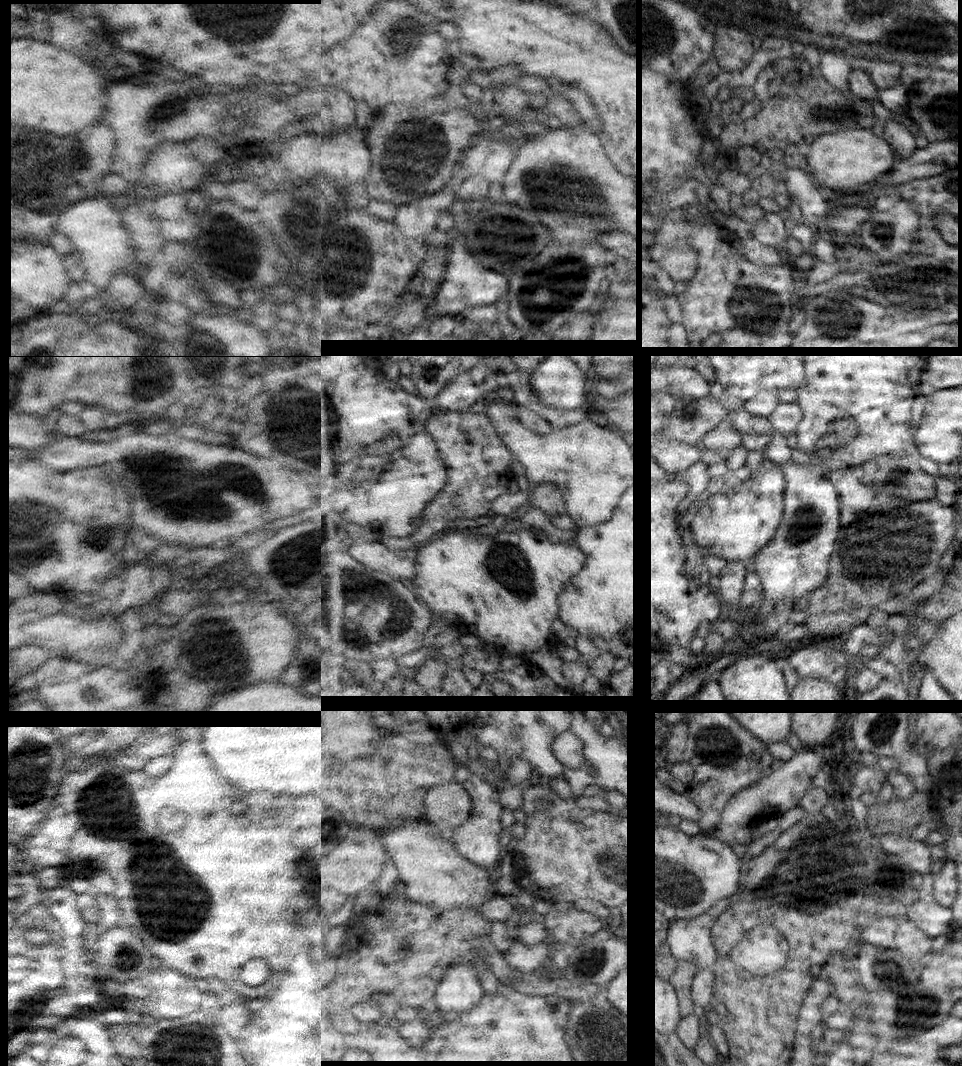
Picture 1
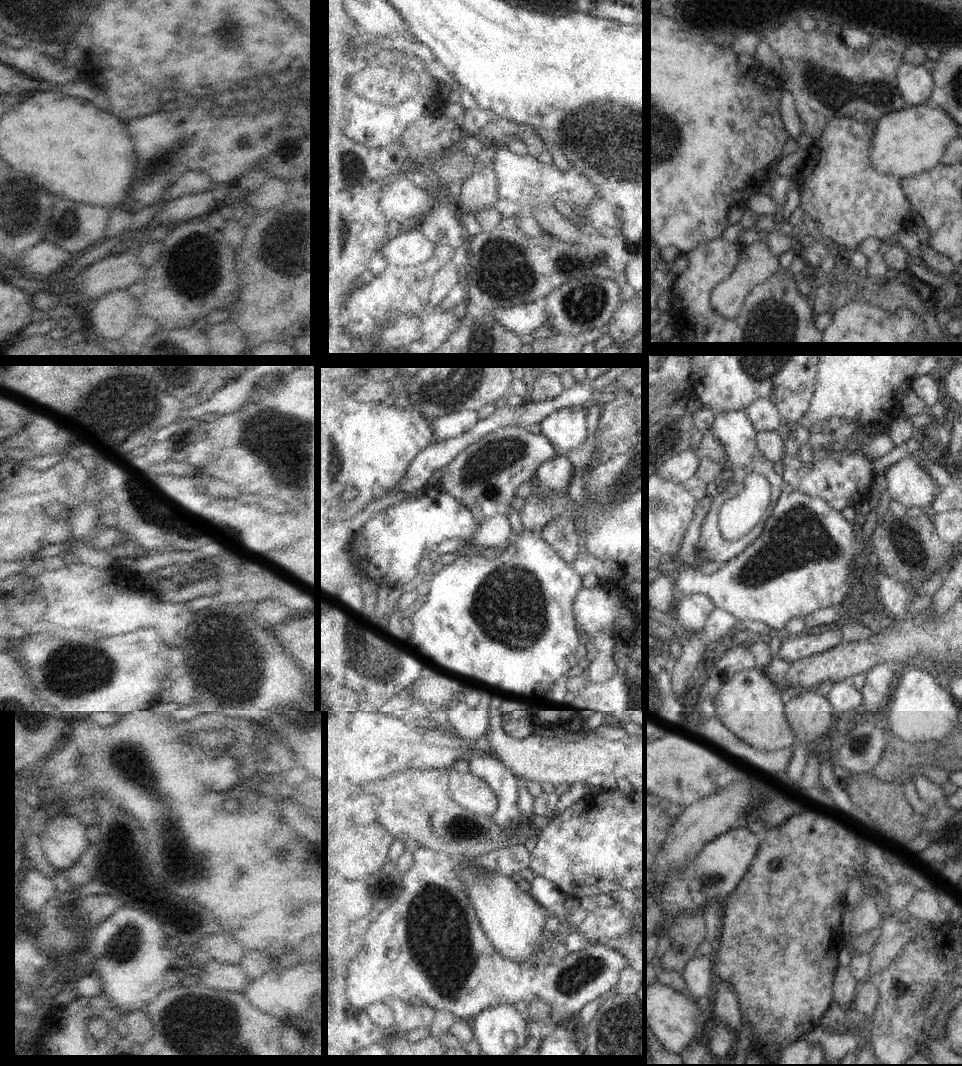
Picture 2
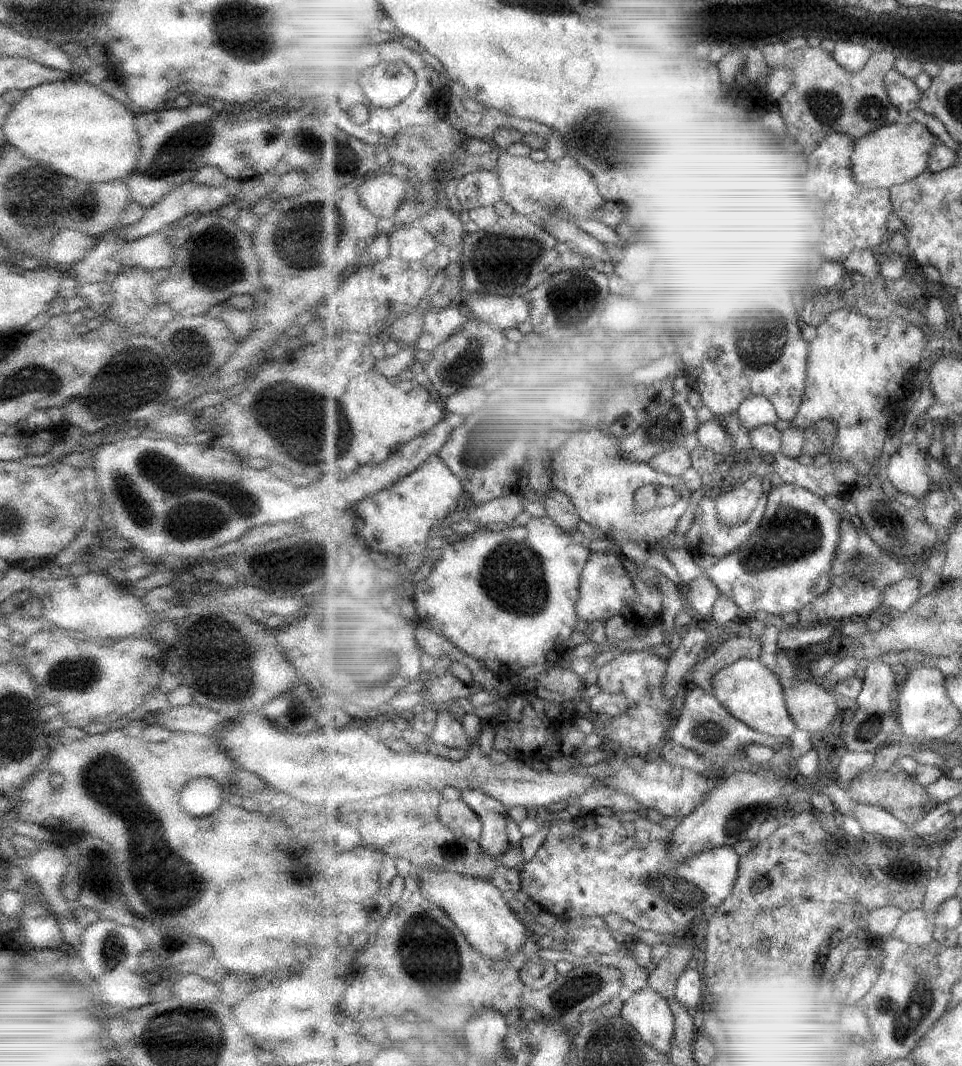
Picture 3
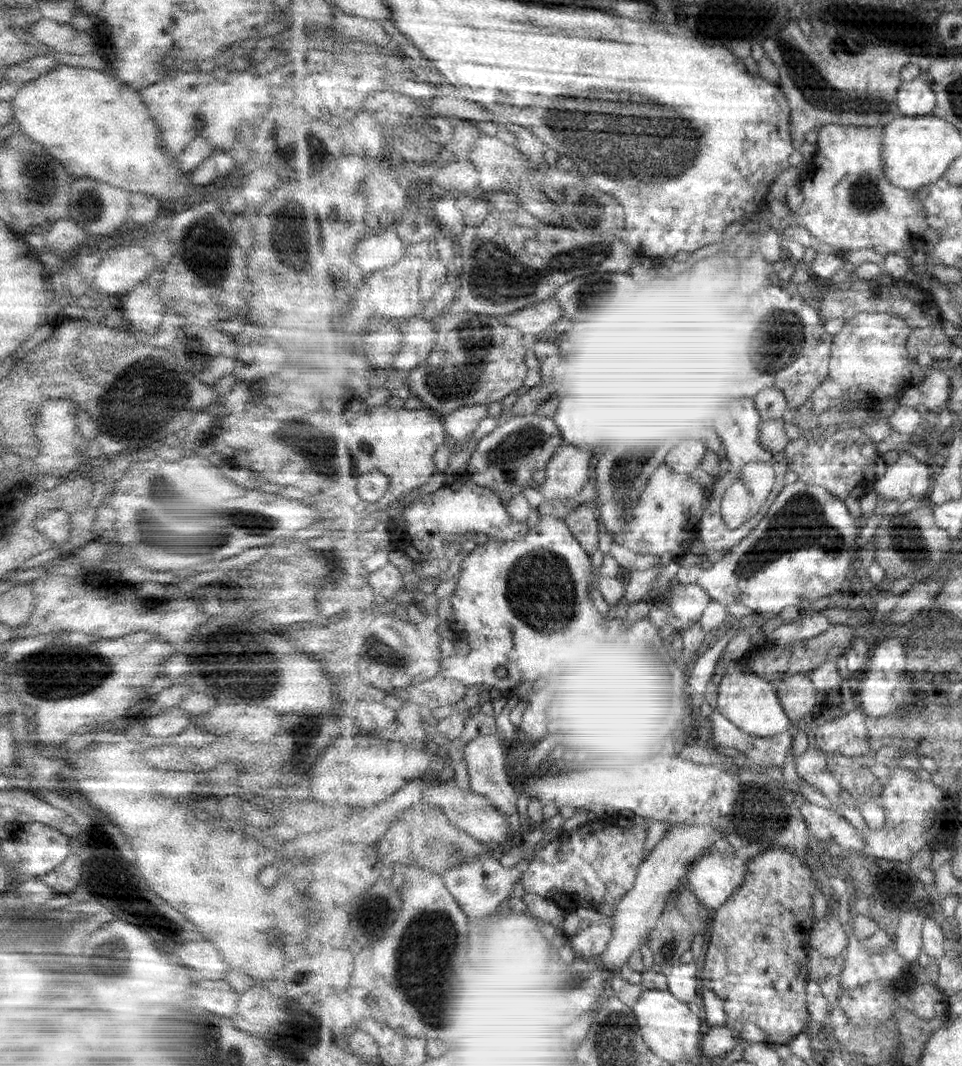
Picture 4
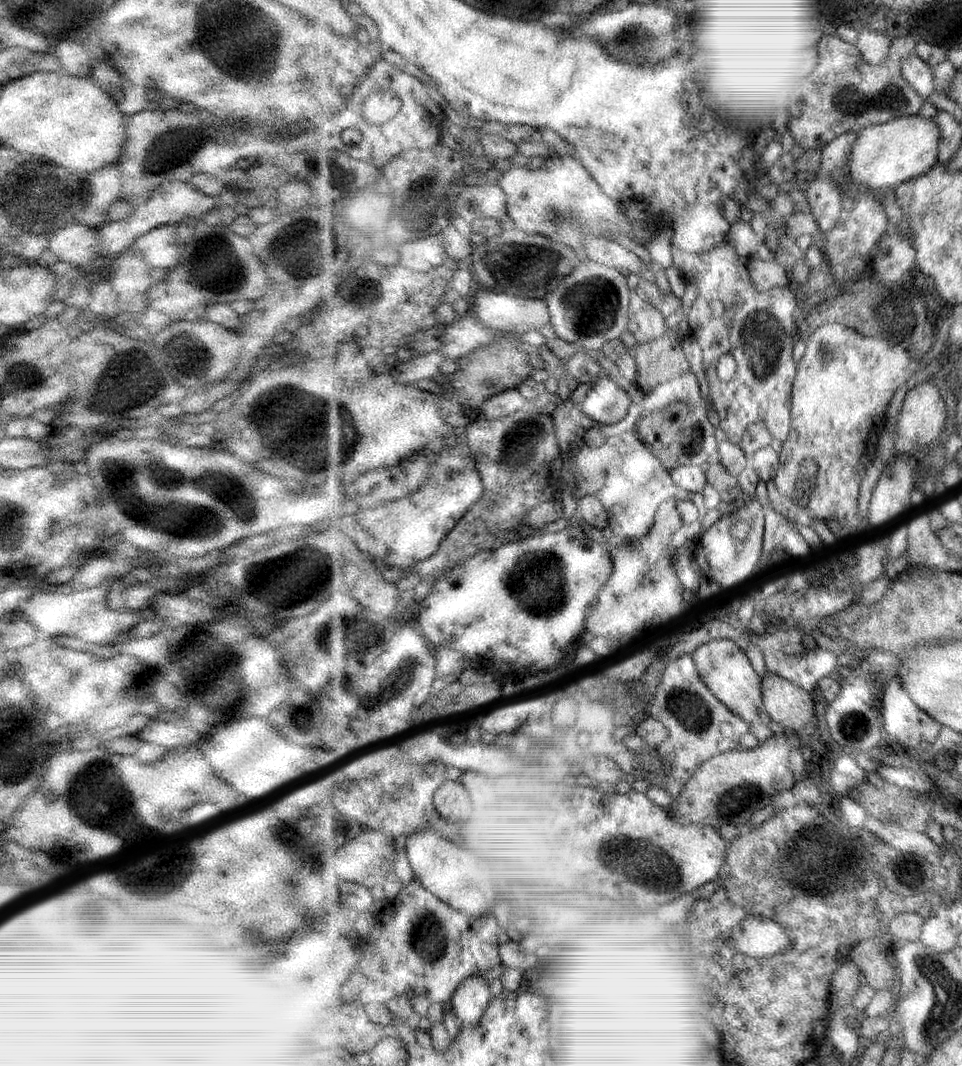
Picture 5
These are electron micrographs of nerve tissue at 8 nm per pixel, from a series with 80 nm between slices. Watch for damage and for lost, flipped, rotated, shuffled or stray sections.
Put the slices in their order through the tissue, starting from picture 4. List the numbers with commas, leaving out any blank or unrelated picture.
4, 2, 3, 5, 1

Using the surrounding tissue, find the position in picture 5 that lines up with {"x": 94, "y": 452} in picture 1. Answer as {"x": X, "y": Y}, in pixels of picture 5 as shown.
{"x": 63, "y": 450}

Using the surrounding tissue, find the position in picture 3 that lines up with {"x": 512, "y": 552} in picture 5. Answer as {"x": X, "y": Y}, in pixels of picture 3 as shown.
{"x": 484, "y": 546}

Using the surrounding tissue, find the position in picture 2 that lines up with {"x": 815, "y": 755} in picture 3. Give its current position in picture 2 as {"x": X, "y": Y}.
{"x": 811, "y": 770}

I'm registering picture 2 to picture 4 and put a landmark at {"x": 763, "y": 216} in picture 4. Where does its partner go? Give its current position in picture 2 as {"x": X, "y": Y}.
{"x": 758, "y": 207}

